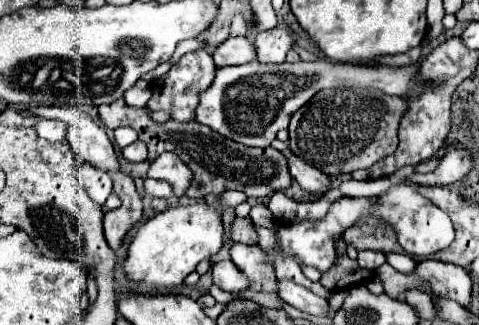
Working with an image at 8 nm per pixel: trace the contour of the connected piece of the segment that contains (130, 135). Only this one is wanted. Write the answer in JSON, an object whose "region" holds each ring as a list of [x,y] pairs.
{"region":[[[119,127],[115,129],[115,143],[123,149],[127,145],[131,145],[133,141],[137,141],[137,131],[129,129],[129,127]]]}

